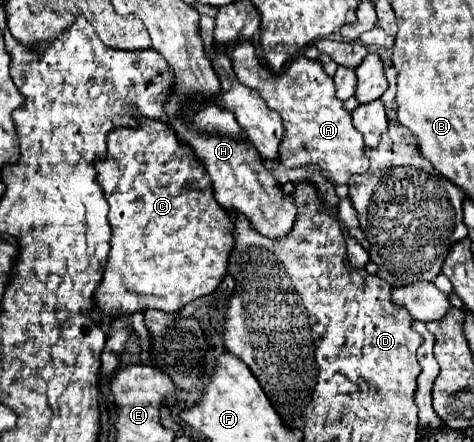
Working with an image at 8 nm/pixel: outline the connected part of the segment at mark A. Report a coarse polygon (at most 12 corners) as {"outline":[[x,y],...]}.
{"outline":[[244,42],[236,78],[284,120],[280,162],[336,184],[368,172],[364,136],[318,60],[282,74]]}

